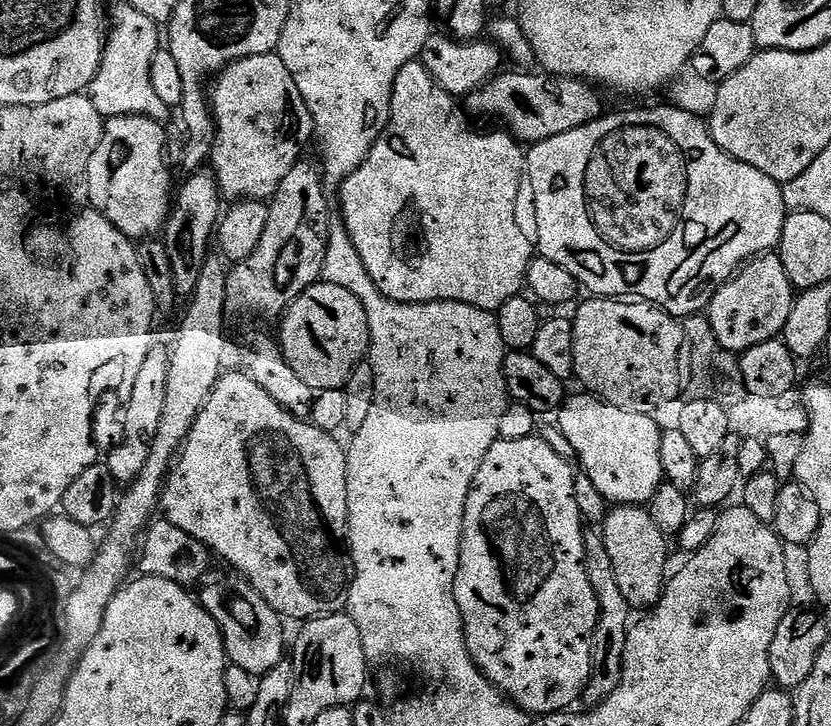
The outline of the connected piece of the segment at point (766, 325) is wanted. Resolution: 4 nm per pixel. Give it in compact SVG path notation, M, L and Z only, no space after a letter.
M769 250L741 264L738 271L716 289L706 315L714 330L714 338L718 338L728 352L739 354L758 342L777 339L783 333L793 299L792 280L786 274L779 255Z

